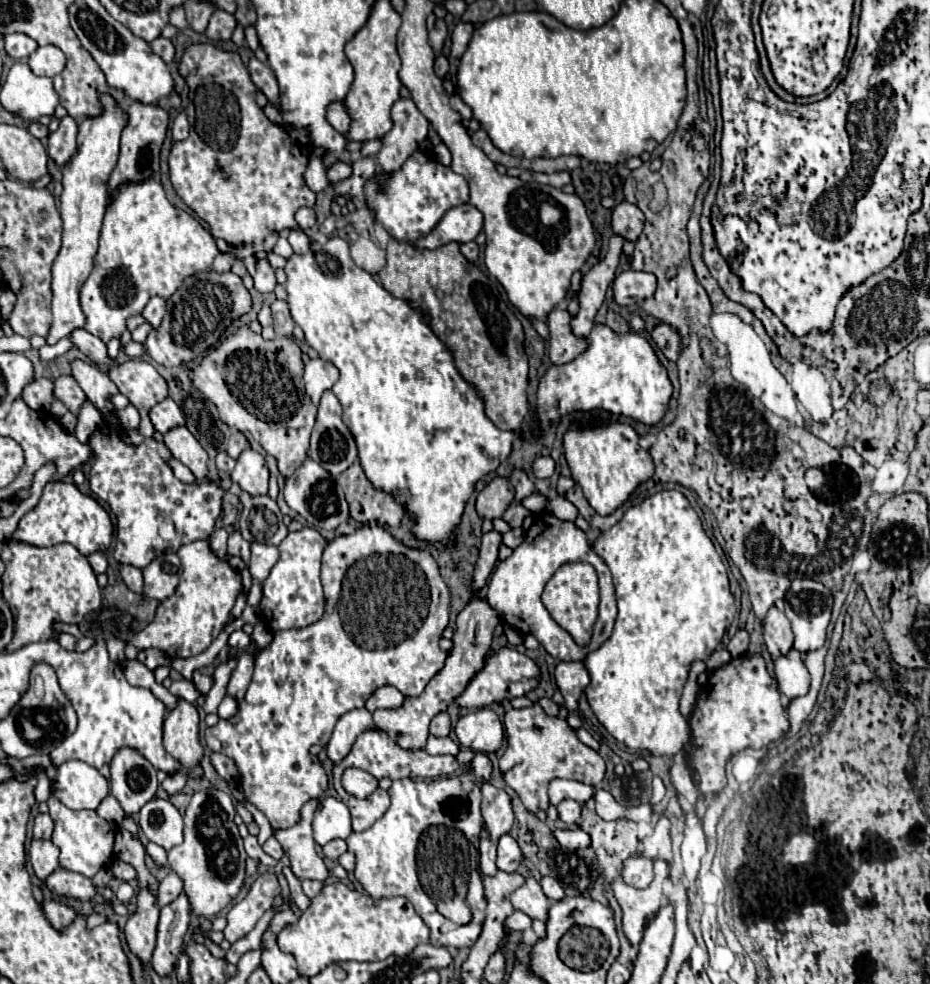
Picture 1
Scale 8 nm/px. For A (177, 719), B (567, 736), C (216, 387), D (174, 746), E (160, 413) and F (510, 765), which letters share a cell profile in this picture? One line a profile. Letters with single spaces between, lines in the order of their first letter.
A D
B F
C
E

